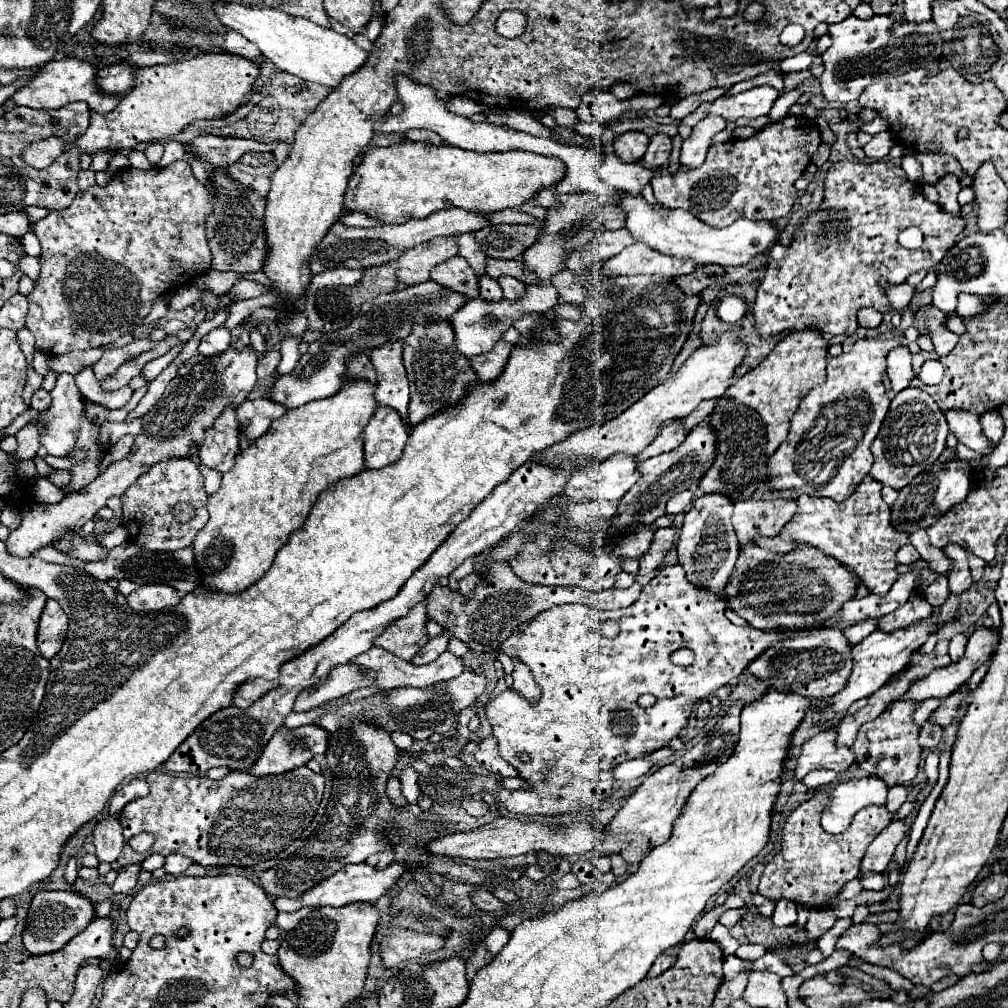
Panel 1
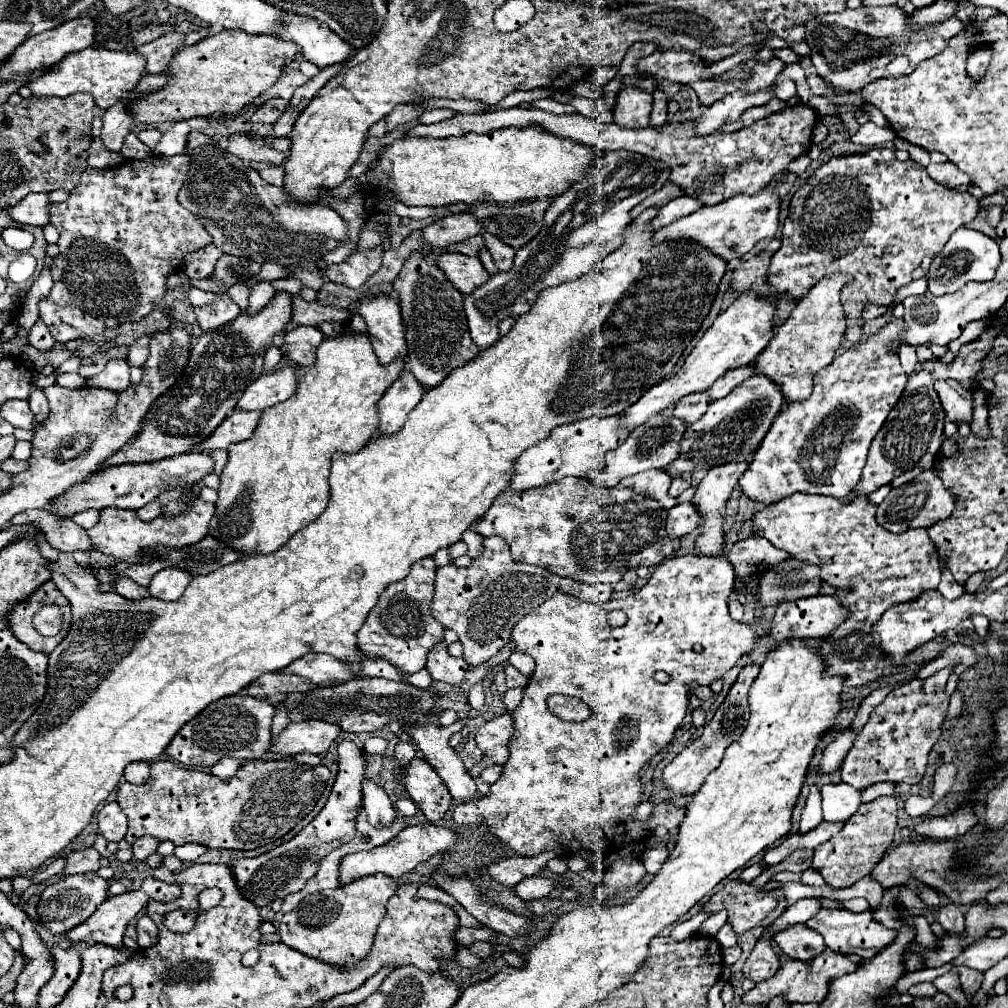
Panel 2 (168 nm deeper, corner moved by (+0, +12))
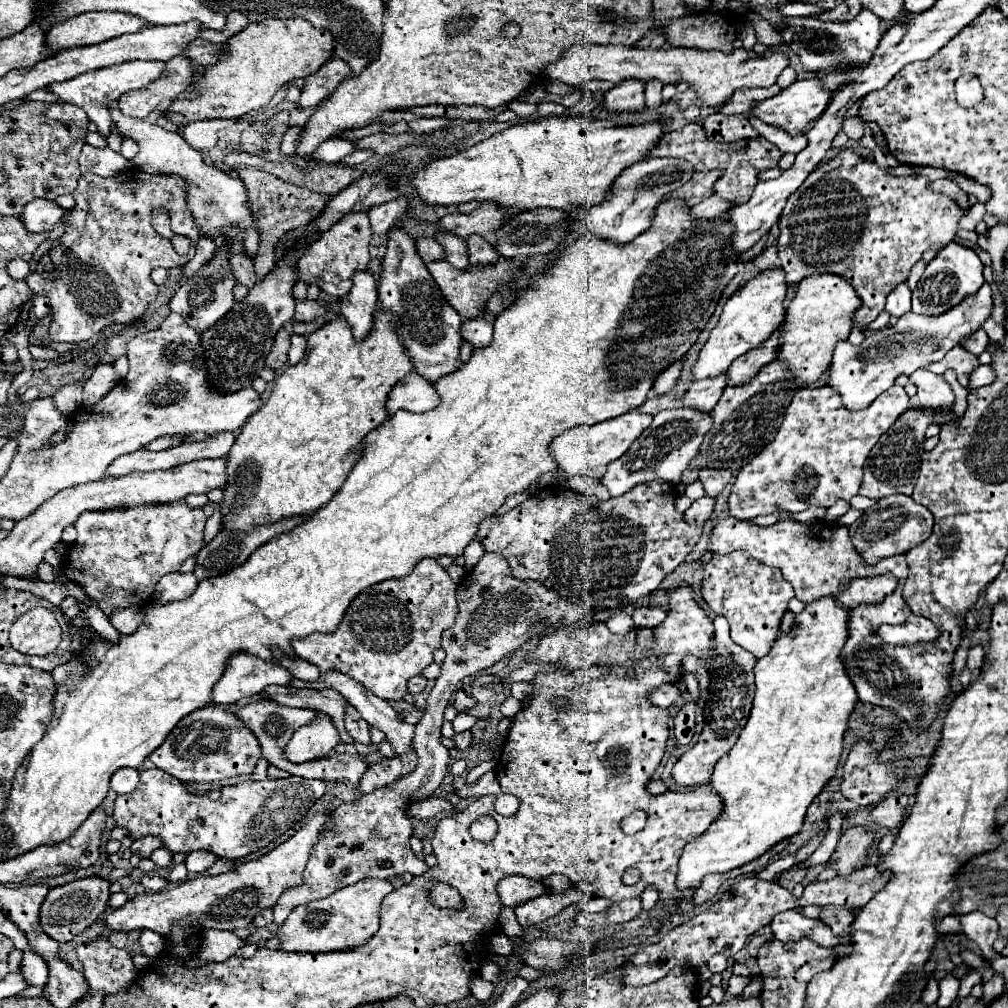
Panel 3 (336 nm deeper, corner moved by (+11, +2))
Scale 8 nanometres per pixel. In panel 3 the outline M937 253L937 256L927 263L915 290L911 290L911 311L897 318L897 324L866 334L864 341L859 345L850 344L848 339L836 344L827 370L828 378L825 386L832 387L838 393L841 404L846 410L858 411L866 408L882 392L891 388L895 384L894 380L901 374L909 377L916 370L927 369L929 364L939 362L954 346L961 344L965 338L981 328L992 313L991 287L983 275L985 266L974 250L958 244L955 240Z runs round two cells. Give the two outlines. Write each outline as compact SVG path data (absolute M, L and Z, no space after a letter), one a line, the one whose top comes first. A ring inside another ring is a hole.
M955 240L937 253L937 256L927 263L915 290L911 290L911 312L915 314L938 316L946 313L958 306L959 302L962 302L967 296L977 294L978 290L986 283L983 275L985 266L971 248L966 248Z
M986 282L978 290L977 294L967 296L966 299L959 302L958 306L942 313L938 316L922 316L914 312L907 312L904 316L897 318L897 324L885 327L870 334L866 334L864 341L859 345L852 345L847 340L837 343L833 353L830 367L828 367L828 378L826 378L825 386L832 387L838 393L841 404L846 410L858 411L866 408L871 401L876 400L882 392L891 388L898 376L904 374L912 375L918 369L927 369L929 364L939 362L946 356L948 351L954 346L961 344L965 338L974 334L976 330L982 327L984 321L988 319L992 313L992 292L991 287Z

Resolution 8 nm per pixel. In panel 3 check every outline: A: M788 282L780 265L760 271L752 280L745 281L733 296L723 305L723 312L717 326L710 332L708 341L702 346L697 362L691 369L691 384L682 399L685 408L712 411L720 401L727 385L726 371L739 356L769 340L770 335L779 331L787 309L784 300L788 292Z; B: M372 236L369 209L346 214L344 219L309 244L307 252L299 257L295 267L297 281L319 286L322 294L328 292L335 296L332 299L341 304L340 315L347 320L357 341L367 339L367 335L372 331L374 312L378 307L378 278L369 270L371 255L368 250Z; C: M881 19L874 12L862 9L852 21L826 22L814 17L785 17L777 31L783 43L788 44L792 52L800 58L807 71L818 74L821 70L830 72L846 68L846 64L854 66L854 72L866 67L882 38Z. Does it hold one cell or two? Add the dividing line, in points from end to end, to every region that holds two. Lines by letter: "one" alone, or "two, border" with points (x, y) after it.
A: two, border (724, 373), (696, 379), (691, 383)
B: two, border (368, 270), (358, 269), (351, 276), (351, 285), (348, 291), (337, 299)
C: one

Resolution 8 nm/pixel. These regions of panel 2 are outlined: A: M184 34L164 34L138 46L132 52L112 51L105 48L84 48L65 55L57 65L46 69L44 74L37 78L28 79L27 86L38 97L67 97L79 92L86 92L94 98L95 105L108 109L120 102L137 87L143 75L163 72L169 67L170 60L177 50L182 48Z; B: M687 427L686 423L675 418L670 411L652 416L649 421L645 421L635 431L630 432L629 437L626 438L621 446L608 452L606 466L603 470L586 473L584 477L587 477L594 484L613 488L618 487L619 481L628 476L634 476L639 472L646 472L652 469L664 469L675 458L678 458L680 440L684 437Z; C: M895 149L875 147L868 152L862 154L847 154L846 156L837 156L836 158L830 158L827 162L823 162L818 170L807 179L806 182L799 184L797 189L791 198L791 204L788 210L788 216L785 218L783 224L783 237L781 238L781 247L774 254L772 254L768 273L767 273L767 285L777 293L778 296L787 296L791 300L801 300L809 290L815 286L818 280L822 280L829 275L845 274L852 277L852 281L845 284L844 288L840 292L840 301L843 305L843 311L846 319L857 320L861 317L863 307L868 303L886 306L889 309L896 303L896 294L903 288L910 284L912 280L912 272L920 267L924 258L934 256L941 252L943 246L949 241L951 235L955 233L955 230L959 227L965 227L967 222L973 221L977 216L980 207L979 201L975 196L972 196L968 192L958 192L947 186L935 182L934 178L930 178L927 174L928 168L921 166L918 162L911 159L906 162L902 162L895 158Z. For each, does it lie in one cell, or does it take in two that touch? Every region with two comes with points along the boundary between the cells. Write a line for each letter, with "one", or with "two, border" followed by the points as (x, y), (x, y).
A: two, border (134, 50), (144, 58), (144, 74)
B: one
C: one

